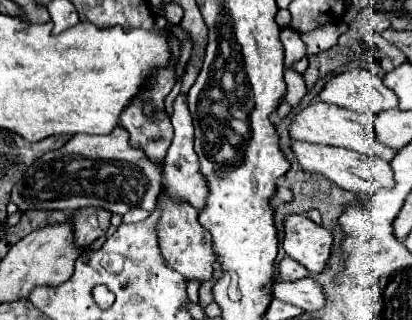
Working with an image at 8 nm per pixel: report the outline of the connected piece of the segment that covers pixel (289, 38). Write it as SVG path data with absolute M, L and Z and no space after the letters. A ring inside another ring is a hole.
M290 27L281 29L280 38L282 38L282 44L286 48L286 60L284 60L284 64L286 64L286 68L290 68L296 60L304 58L306 50L304 50L304 44L298 38L296 31Z

